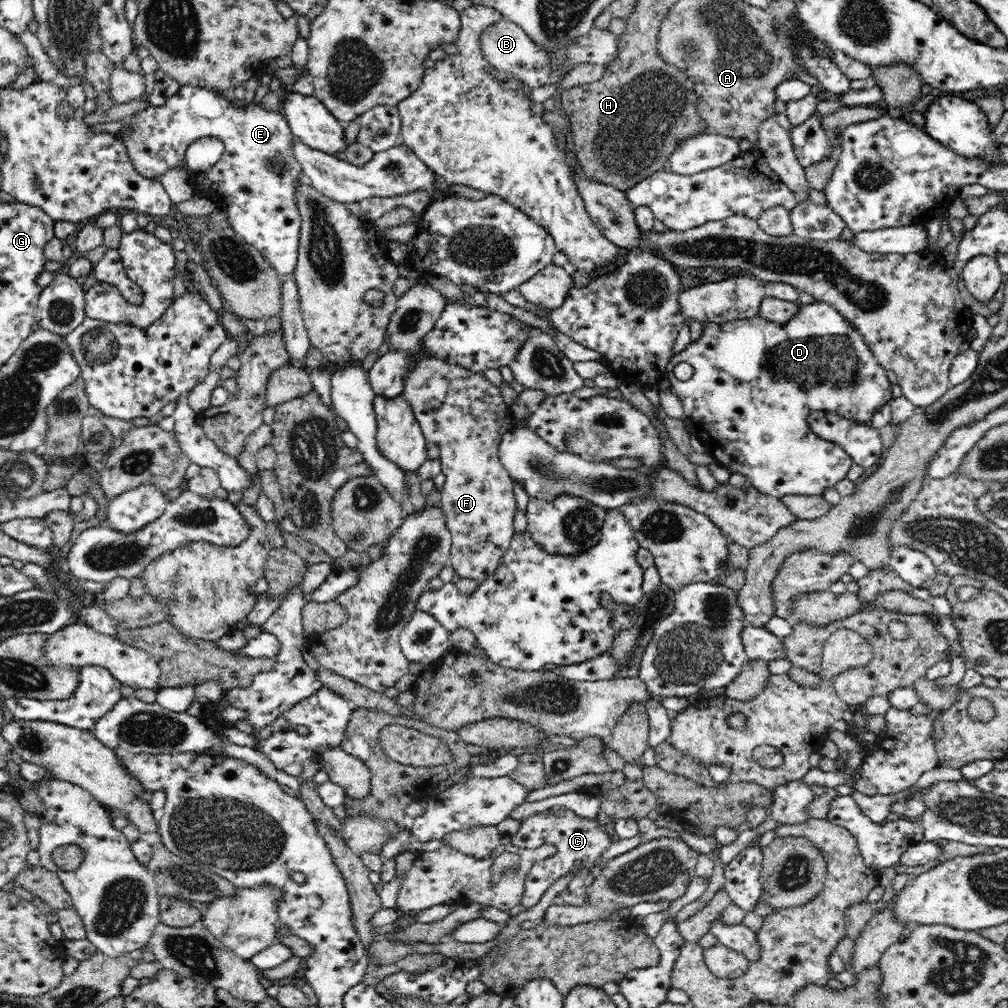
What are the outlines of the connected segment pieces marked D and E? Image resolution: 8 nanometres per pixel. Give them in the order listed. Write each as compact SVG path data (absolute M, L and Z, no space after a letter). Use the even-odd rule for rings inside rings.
M814 301L806 305L799 305L799 311L788 322L774 323L762 317L752 317L749 319L733 320L727 323L707 322L702 324L702 335L698 340L692 341L682 352L675 354L668 362L664 374L671 382L675 394L682 401L684 407L684 420L688 423L691 431L704 443L707 450L707 459L718 462L726 469L730 469L731 474L742 474L747 478L747 486L754 487L758 491L781 499L786 495L814 496L822 495L828 488L835 486L843 478L847 477L848 469L853 465L853 460L839 444L832 441L822 440L817 434L809 429L807 416L812 411L836 412L858 423L870 423L872 415L886 403L893 400L892 384L886 377L886 369L876 360L874 353L867 345L867 341L852 326L849 320L844 319L840 312L836 311L831 304L824 301ZM680 362L688 362L693 366L694 372L690 379L680 380L674 376L674 367Z
M186 84L181 85L178 92L169 97L163 106L150 104L146 110L134 114L131 118L131 130L125 132L122 140L130 160L141 176L160 182L160 176L170 168L185 168L191 176L194 193L210 198L218 208L226 211L230 227L240 238L256 248L280 274L292 274L295 271L301 227L295 197L303 171L292 153L294 136L282 109L279 112L268 112L260 104L238 107L216 90ZM206 136L214 136L225 145L224 155L218 163L210 166L208 172L190 173L185 152L190 144Z

